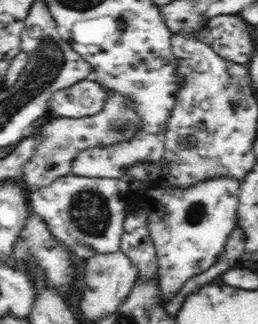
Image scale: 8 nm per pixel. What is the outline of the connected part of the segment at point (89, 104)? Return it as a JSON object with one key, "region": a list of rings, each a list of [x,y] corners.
{"region":[[[93,77],[80,80],[68,88],[53,92],[48,100],[48,110],[50,114],[56,114],[56,118],[94,116],[104,108],[103,102],[108,93],[108,89]]]}

